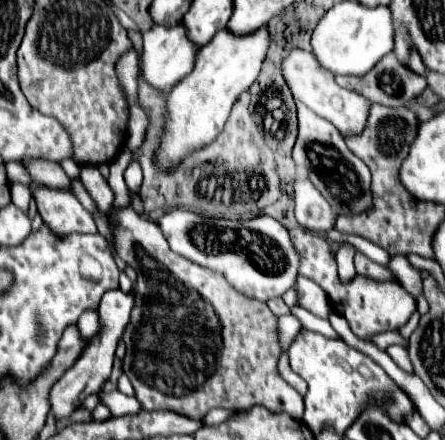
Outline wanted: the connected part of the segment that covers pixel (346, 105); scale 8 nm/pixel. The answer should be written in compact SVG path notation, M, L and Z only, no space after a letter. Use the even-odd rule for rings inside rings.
M293 49L283 63L283 75L285 75L295 99L305 103L313 113L317 113L323 119L327 119L329 123L333 123L337 127L337 131L341 133L341 137L361 135L361 131L365 129L367 117L369 117L371 103L365 97L361 97L359 93L339 87L335 83L333 73L329 73L327 69L321 69L321 65L317 65L317 59L313 57L313 53Z

